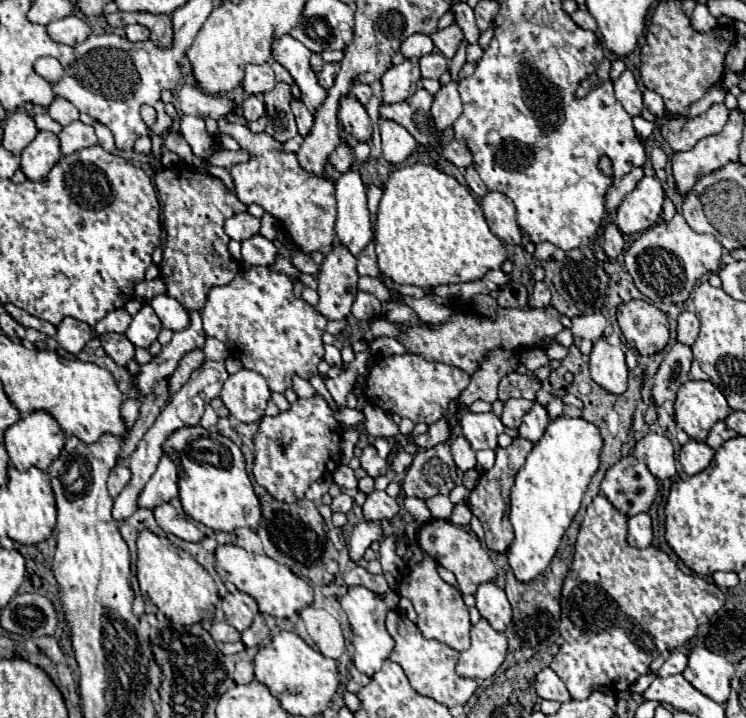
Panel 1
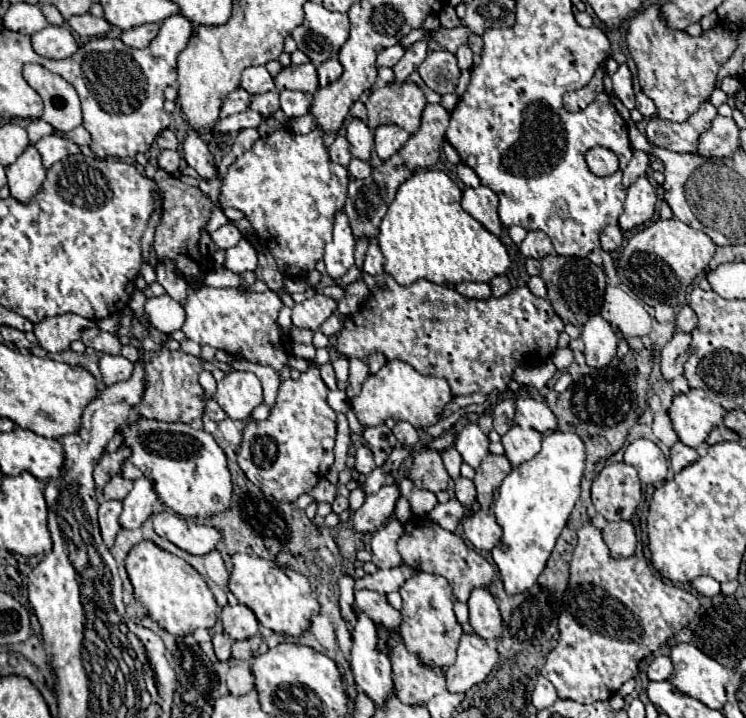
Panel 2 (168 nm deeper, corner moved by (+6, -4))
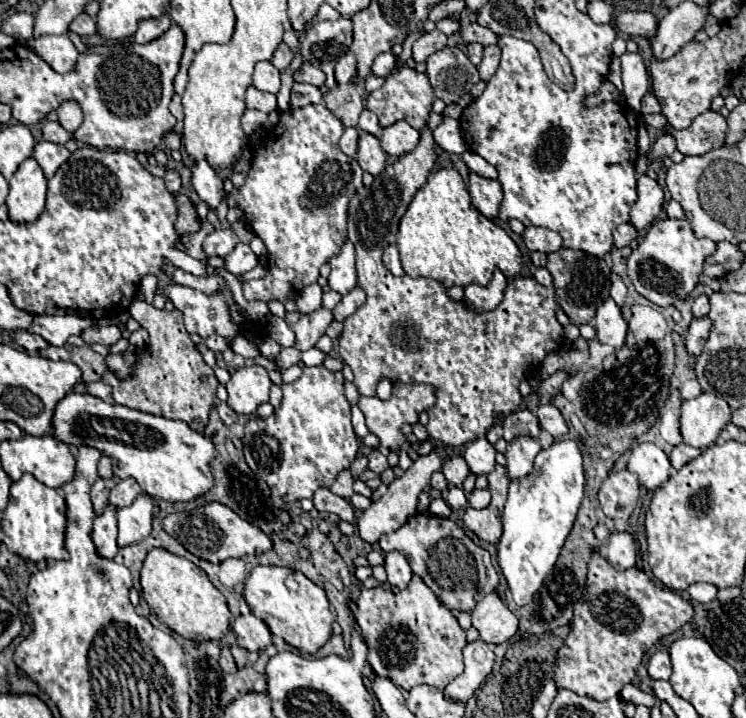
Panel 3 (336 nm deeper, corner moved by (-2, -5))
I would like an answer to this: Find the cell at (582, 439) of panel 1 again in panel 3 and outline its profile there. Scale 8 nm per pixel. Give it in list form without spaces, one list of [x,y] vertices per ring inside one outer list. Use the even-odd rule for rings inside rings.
[[[574,440],[554,442],[534,460],[534,470],[510,482],[508,500],[502,512],[504,532],[498,542],[498,566],[518,606],[528,604],[554,568],[566,536],[572,530],[584,494],[582,454]]]

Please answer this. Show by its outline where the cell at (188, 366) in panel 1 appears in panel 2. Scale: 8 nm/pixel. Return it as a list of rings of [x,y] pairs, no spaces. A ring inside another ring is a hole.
[[[162,349],[156,357],[154,351],[148,351],[144,355],[146,361],[146,391],[142,397],[142,403],[134,407],[134,411],[144,419],[156,419],[156,421],[180,421],[190,423],[196,417],[202,417],[204,403],[200,401],[200,385],[198,375],[202,371],[202,359],[194,355],[186,355],[184,351],[166,351]]]

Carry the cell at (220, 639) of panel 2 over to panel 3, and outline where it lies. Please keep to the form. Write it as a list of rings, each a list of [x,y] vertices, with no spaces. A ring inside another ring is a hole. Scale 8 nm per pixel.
[[[222,648],[220,666],[222,666],[222,670],[224,670],[224,672],[228,672],[228,674],[234,674],[234,672],[236,672],[236,664],[234,664],[232,654],[230,654],[230,648]]]

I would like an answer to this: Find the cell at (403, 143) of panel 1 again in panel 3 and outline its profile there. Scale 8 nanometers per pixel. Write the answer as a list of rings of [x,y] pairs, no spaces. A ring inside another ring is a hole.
[[[400,120],[400,122],[384,128],[380,142],[382,142],[382,148],[386,154],[402,156],[416,148],[416,144],[420,142],[420,132],[414,130],[408,122]]]

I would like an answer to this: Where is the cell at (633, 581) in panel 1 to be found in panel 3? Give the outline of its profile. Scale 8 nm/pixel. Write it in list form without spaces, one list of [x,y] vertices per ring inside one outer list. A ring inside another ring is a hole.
[[[594,552],[588,562],[584,598],[586,600],[576,602],[572,630],[558,650],[554,682],[560,688],[594,700],[618,696],[622,686],[636,676],[644,652],[694,616],[692,604],[678,592],[654,586],[638,568],[616,570],[598,552]]]

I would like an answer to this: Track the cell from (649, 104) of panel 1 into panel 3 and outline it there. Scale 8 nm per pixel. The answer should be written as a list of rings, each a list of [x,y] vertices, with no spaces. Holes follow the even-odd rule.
[[[648,92],[644,98],[642,98],[642,114],[658,114],[660,112],[660,102],[656,100],[656,96],[652,92]]]

